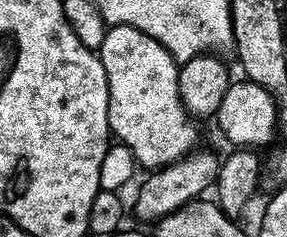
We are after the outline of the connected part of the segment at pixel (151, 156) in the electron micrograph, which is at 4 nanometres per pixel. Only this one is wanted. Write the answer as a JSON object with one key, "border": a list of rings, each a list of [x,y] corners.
{"border":[[[114,25],[106,31],[98,56],[106,71],[108,127],[111,136],[119,144],[130,149],[137,166],[144,167],[145,165],[145,170],[148,171],[163,169],[164,166],[173,165],[180,157],[187,156],[197,148],[197,122],[188,116],[180,98],[178,87],[180,65],[172,58],[170,51],[166,51],[166,47],[158,43],[158,39],[138,31],[133,25]]]}

